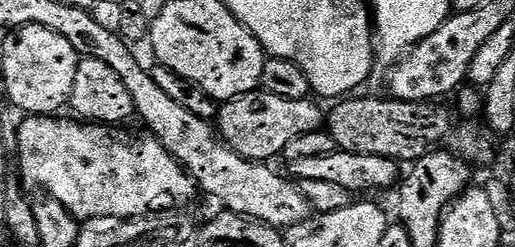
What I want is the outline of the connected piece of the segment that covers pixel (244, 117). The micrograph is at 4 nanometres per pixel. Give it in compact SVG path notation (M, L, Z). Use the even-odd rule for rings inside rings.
M258 89L228 100L218 110L215 120L222 139L233 151L239 152L245 159L273 161L295 141L295 137L303 137L303 133L322 130L327 115L322 104L312 98L299 101L287 101L287 97L275 97L275 93Z

